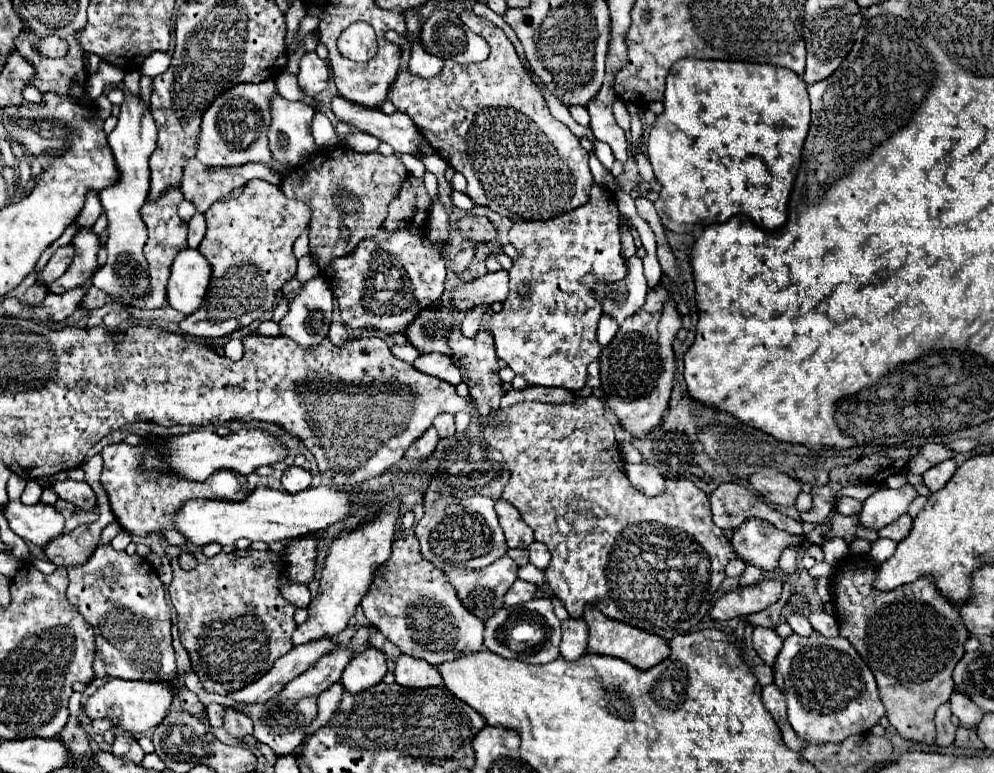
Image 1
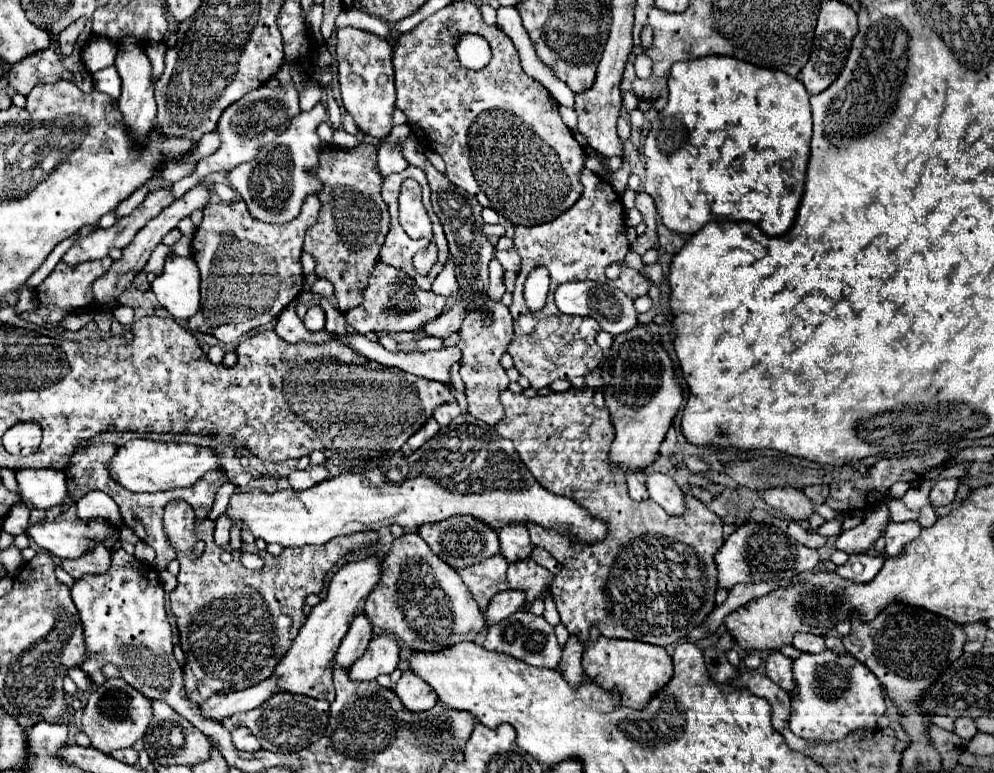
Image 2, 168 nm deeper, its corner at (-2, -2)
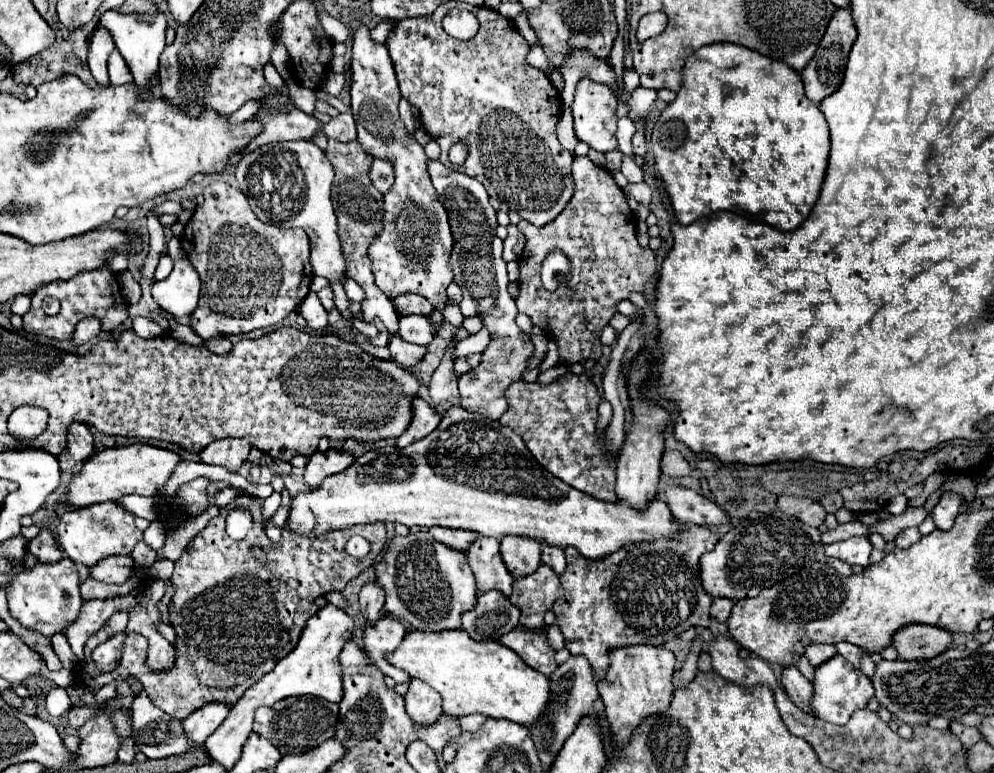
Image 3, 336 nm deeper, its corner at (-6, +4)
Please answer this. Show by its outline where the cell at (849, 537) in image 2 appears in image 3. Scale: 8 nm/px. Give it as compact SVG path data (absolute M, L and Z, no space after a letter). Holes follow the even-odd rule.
M850 538L844 542L834 542L824 546L824 554L828 558L838 558L850 566L868 566L872 552L872 544L868 538Z

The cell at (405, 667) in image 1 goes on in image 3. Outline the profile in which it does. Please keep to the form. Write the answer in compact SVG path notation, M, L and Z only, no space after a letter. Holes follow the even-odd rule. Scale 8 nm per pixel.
M412 680L404 696L406 712L418 726L432 726L442 714L442 698L422 680Z

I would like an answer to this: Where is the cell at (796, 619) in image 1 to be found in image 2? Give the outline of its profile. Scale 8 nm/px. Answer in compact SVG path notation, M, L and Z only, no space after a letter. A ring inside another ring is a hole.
M798 632L794 636L794 642L792 642L800 652L822 652L826 646L824 646L824 638L822 636L814 636L814 634L804 634L804 632Z

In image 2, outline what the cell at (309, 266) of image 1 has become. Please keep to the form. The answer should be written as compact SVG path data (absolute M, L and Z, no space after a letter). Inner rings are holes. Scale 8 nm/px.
M316 278L314 282L308 282L304 280L304 290L306 292L312 292L312 294L318 294L322 298L332 298L334 296L334 290L332 290L332 284L324 278Z

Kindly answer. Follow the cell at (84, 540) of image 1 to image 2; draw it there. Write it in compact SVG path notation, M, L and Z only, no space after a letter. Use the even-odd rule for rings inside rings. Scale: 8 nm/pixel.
M94 546L92 552L78 560L62 560L60 564L76 580L84 574L104 574L110 568L110 550L106 546Z

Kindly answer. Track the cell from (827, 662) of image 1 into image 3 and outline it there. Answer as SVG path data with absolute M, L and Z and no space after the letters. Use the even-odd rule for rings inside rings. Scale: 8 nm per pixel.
M840 654L824 662L814 670L816 680L814 680L814 696L812 696L812 710L814 716L832 724L846 724L854 710L866 708L868 700L874 698L874 688L870 678L866 678L862 672L858 672L850 662L846 662Z

